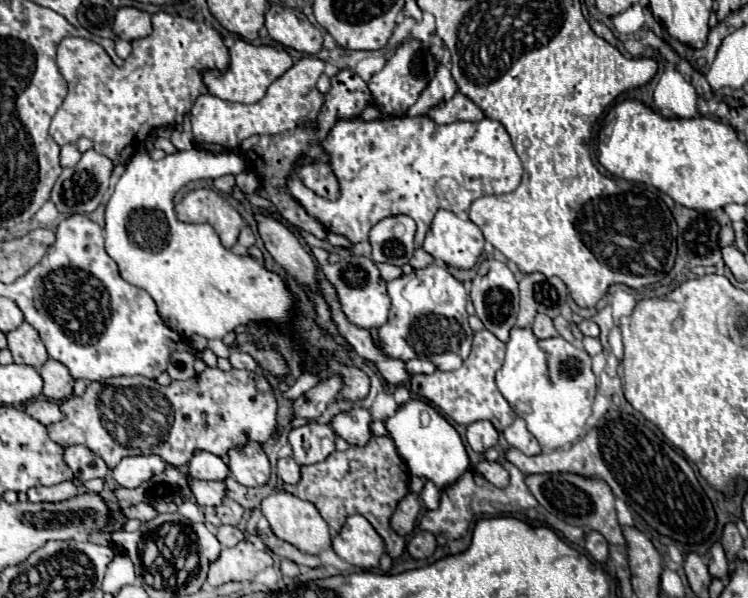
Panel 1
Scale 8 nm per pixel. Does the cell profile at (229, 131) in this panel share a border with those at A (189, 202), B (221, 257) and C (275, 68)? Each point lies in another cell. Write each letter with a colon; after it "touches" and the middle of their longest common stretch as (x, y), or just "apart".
A: apart
B: touches (215, 152)
C: touches (258, 100)

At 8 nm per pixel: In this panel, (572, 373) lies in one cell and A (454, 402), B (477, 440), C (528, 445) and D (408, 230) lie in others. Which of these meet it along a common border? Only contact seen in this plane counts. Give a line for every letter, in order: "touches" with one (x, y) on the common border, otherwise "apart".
A: touches (496, 384)
B: apart
C: touches (530, 432)
D: apart

